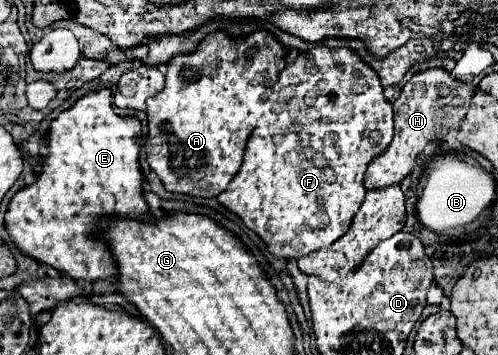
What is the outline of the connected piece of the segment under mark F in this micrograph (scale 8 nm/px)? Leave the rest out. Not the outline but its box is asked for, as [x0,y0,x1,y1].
[218,46,394,262]

